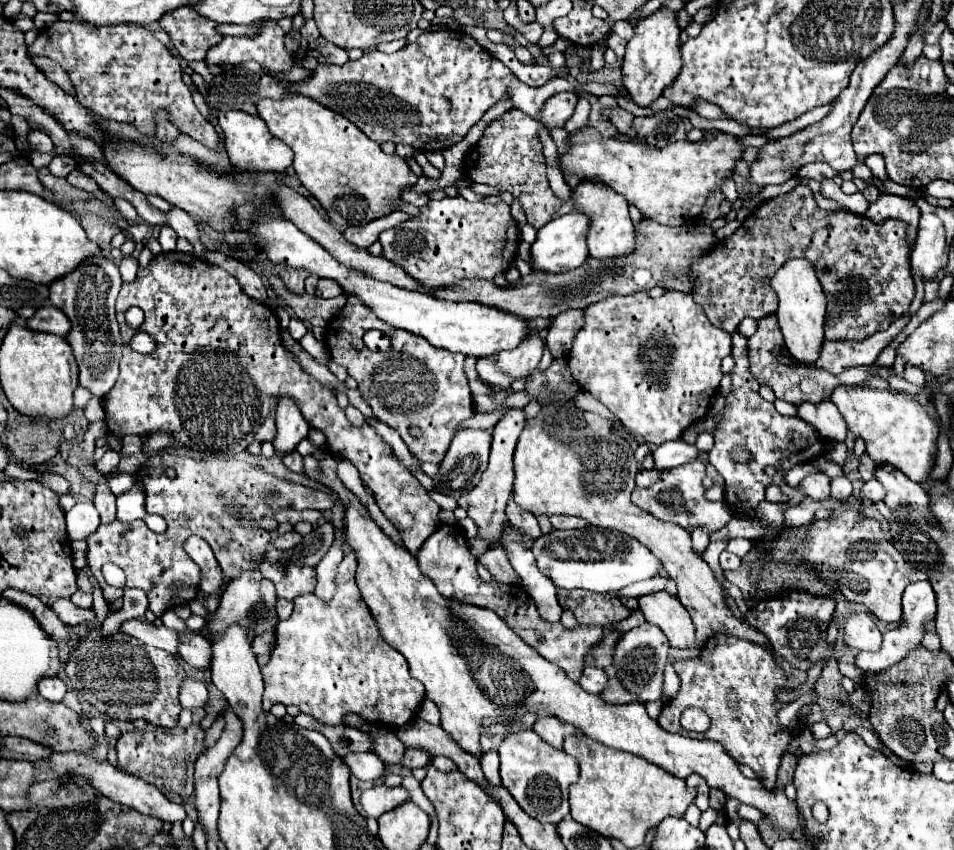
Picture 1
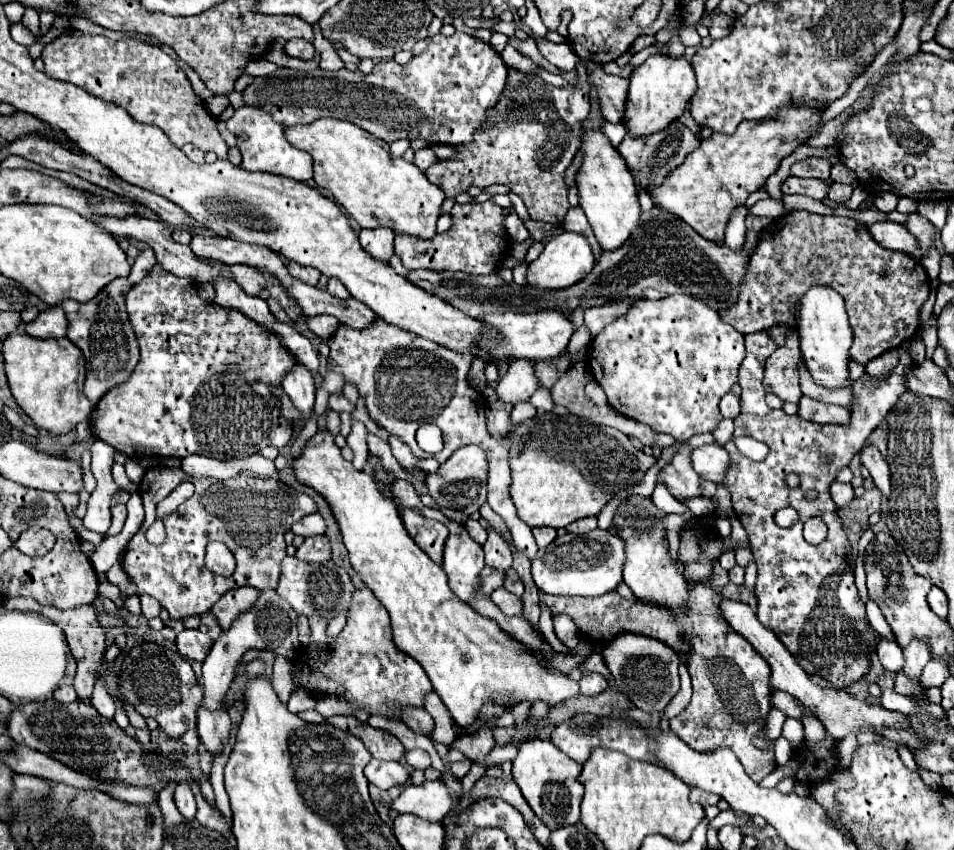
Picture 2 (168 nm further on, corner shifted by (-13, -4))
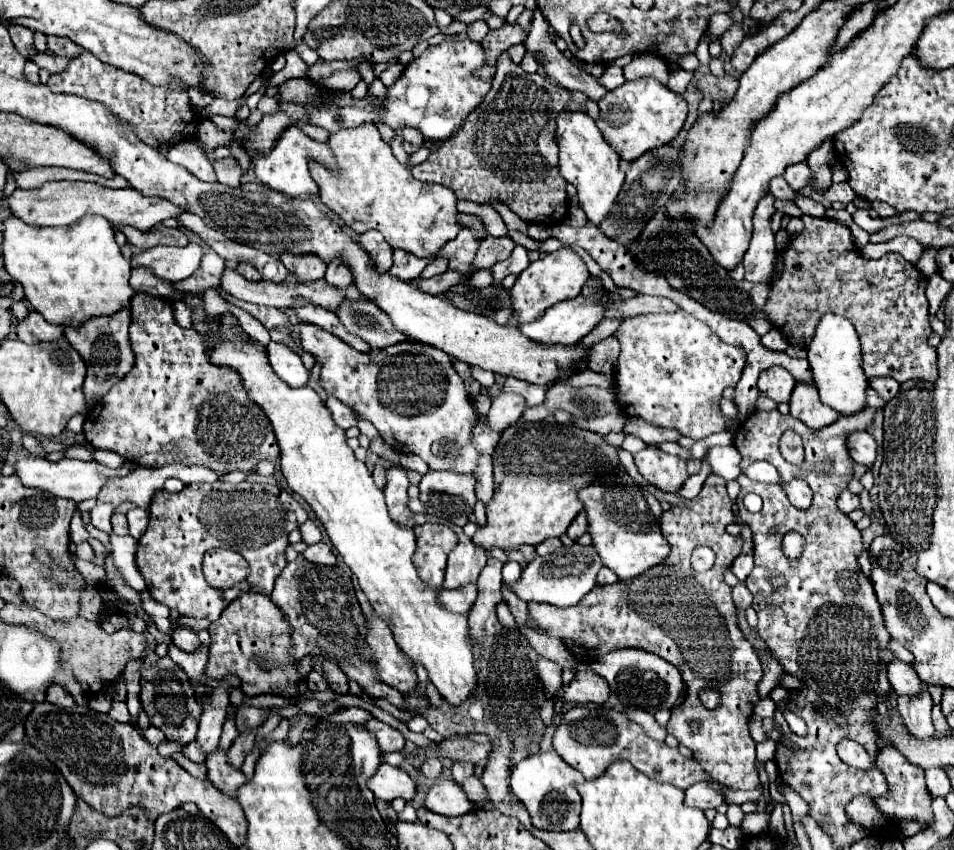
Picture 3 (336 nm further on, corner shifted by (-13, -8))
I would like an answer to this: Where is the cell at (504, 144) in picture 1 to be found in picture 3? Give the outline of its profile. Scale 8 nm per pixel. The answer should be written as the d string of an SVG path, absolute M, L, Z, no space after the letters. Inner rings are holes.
M502 53L498 59L496 79L480 107L468 115L464 127L456 131L456 135L444 145L430 153L430 157L412 167L412 175L418 181L440 183L456 193L458 199L474 201L474 203L492 203L500 201L510 211L514 211L526 223L540 223L544 227L560 225L566 219L566 181L558 171L558 145L556 145L556 117L568 107L572 93L554 85L550 79L538 73L524 73L520 65L508 59L508 53Z

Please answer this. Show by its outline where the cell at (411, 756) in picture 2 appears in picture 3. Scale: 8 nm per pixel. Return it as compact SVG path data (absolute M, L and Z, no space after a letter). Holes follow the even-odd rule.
M428 757L428 759L422 763L420 771L422 771L428 779L438 779L438 777L442 775L442 763L440 763L438 757Z

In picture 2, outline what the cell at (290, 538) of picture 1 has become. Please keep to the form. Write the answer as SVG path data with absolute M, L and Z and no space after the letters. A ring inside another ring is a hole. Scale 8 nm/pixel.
M326 535L306 537L304 543L296 549L296 557L302 561L328 561L330 559L330 543Z

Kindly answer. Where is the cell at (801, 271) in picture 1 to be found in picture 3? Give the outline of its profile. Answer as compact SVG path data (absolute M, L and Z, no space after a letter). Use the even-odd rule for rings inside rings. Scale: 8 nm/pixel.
M822 315L816 335L808 347L808 363L812 367L814 383L820 391L820 401L840 415L856 415L866 407L868 377L862 369L862 347L854 325L838 315Z

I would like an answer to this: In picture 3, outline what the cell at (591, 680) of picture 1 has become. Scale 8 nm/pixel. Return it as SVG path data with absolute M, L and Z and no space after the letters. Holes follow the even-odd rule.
M586 669L586 671L576 671L574 679L568 685L562 685L554 693L554 699L560 699L560 697L564 703L602 705L610 697L610 687L604 677L596 675L592 669Z

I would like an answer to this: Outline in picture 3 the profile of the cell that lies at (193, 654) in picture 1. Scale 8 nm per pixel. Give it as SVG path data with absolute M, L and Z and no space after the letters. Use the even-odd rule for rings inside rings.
M176 627L172 631L172 641L176 643L178 649L188 651L188 653L192 653L192 651L196 651L200 647L198 635L192 629L188 629L188 627Z

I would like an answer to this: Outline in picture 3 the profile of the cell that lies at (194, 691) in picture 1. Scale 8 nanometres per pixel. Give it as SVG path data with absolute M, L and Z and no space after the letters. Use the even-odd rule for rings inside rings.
M218 749L206 759L206 767L208 767L208 779L212 781L212 785L216 785L216 789L228 797L236 797L236 787L246 783L246 777L242 775L242 771L230 767L226 753Z

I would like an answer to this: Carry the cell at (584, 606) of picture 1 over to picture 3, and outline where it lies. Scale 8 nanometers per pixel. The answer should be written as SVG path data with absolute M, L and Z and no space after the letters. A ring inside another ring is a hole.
M708 475L708 479L702 485L702 491L686 501L686 505L670 507L664 511L660 517L660 531L664 539L668 539L670 545L670 555L664 559L664 563L658 563L652 567L652 571L646 571L644 575L638 575L630 583L616 581L612 585L598 585L594 587L580 603L572 607L554 607L550 603L528 603L528 621L526 627L530 629L542 629L544 633L558 637L574 655L578 661L592 661L596 655L606 655L608 651L614 649L644 649L650 651L664 661L676 665L676 669L682 673L682 679L688 687L686 699L680 707L672 709L672 717L668 721L668 733L678 739L680 745L688 747L694 753L694 759L708 771L718 783L732 787L732 789L756 789L760 785L758 771L754 767L754 741L748 733L748 723L752 709L756 701L760 699L756 695L756 683L762 679L762 665L758 661L758 655L750 641L742 635L736 619L736 607L732 603L732 589L724 581L724 573L730 569L732 561L742 553L742 537L732 537L726 533L726 527L734 523L734 513L732 513L732 499L726 493L726 481L720 479L718 475ZM706 545L716 553L716 563L710 571L698 573L690 565L690 555L696 547ZM704 687L714 687L722 695L722 703L710 711L706 709L700 699L698 691ZM698 719L700 729L694 733L690 729L690 721Z

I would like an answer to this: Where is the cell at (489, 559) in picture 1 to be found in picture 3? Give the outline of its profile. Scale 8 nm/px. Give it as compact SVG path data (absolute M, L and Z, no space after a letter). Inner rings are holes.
M464 585L460 589L440 589L438 591L438 601L444 609L452 611L452 613L460 613L466 615L470 611L470 607L476 601L476 585Z

